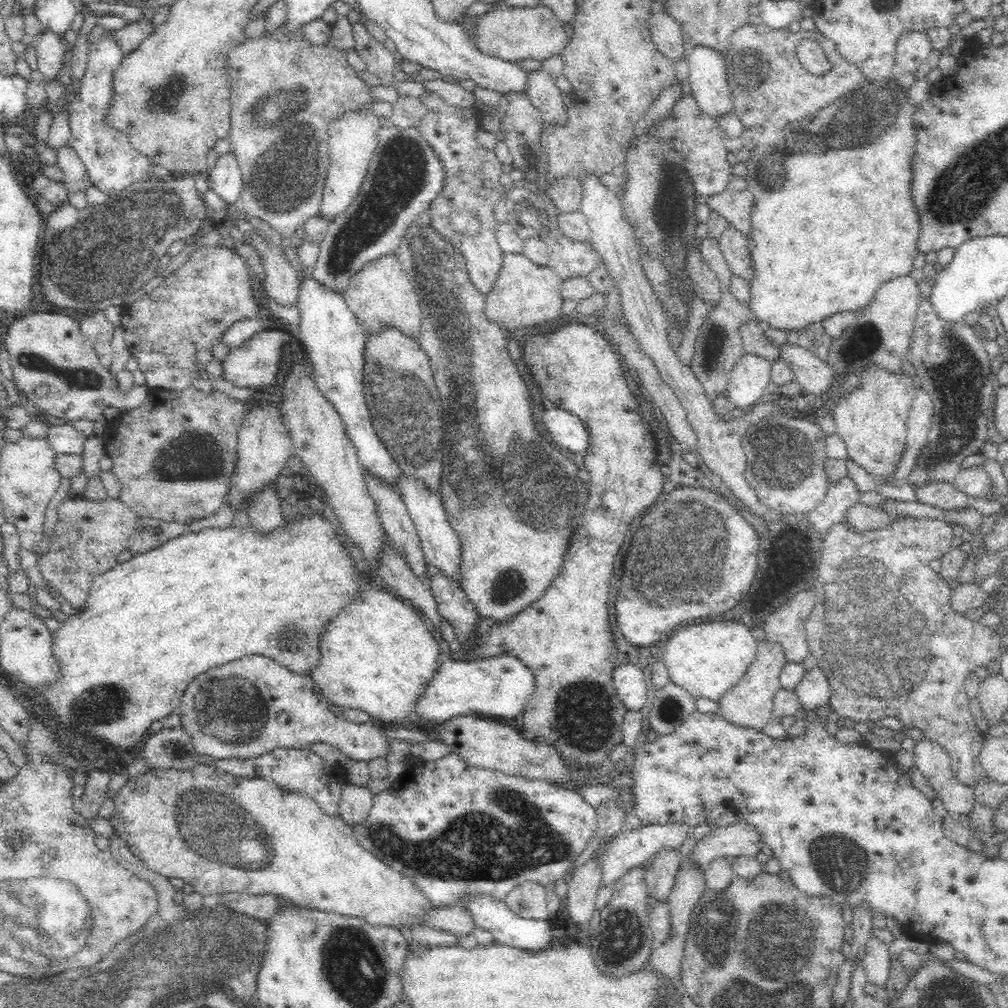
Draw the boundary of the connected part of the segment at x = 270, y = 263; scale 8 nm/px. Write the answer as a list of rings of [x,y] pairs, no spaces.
[[[252,234],[249,238],[257,249],[266,255],[267,273],[262,284],[268,298],[272,298],[282,308],[296,305],[302,282],[287,258],[276,249],[276,246],[266,245],[264,241],[260,241],[258,235]]]

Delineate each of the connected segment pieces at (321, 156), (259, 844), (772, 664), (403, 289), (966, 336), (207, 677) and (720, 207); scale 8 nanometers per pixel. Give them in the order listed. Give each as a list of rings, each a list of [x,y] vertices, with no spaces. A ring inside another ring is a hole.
[[[281,29],[274,36],[258,37],[256,39],[245,40],[239,46],[232,48],[232,51],[227,55],[226,72],[230,83],[232,108],[231,130],[228,132],[228,139],[231,142],[231,148],[235,150],[239,165],[242,169],[242,188],[240,194],[236,196],[236,200],[226,203],[226,212],[222,222],[226,219],[236,218],[238,214],[247,214],[249,217],[261,218],[272,225],[274,230],[281,232],[285,238],[294,234],[295,227],[301,226],[310,216],[316,215],[316,210],[320,206],[320,198],[325,184],[327,168],[329,166],[329,154],[327,151],[327,129],[328,124],[340,117],[344,112],[353,109],[360,109],[362,104],[373,104],[369,94],[370,86],[367,86],[359,77],[355,70],[347,62],[347,54],[343,50],[335,48],[332,44],[325,46],[309,46],[305,42],[303,35],[296,36],[290,44],[285,44],[285,36],[282,36]]]
[[[196,763],[192,768],[149,768],[147,772],[138,774],[138,776],[129,776],[126,783],[113,797],[115,809],[108,817],[109,822],[114,828],[114,834],[128,845],[128,848],[136,855],[146,868],[160,874],[160,876],[171,878],[182,878],[187,884],[187,888],[194,890],[202,897],[210,894],[219,894],[220,892],[244,892],[248,894],[273,894],[276,897],[283,897],[303,906],[310,908],[323,909],[324,911],[338,912],[346,916],[356,916],[364,919],[368,924],[374,927],[394,927],[398,932],[402,928],[416,928],[416,926],[431,926],[431,916],[435,915],[444,904],[435,904],[426,892],[420,888],[415,880],[407,873],[400,872],[386,860],[377,857],[359,843],[355,837],[352,826],[340,819],[340,817],[328,816],[319,804],[310,798],[307,794],[282,791],[274,785],[271,779],[254,776],[238,776],[232,772],[218,768],[215,763],[206,765]]]
[[[765,636],[764,640],[758,642],[757,654],[744,676],[718,701],[721,705],[719,715],[734,724],[747,724],[763,730],[768,720],[773,717],[774,696],[782,688],[780,675],[786,663],[787,653],[784,644]]]
[[[390,254],[376,260],[371,267],[366,267],[355,276],[355,283],[348,290],[344,302],[356,317],[361,330],[369,338],[392,329],[404,335],[404,338],[416,341],[422,326],[419,299],[417,290],[400,260],[396,254]]]
[[[931,297],[920,301],[915,327],[902,362],[908,362],[914,368],[920,388],[932,399],[934,412],[922,460],[914,474],[910,474],[912,488],[927,481],[953,483],[963,459],[970,454],[980,454],[988,439],[997,380],[990,368],[993,357],[975,331],[972,325],[943,318]]]
[[[250,654],[203,672],[192,680],[182,695],[178,713],[192,747],[199,754],[207,754],[215,759],[250,758],[276,748],[302,749],[306,744],[314,742],[330,744],[348,759],[367,761],[378,756],[386,757],[389,742],[382,734],[381,727],[375,726],[370,720],[354,723],[344,715],[336,716],[330,712],[330,704],[331,700],[319,690],[310,671],[292,669],[290,665],[280,664],[272,656]]]
[[[734,175],[722,192],[707,196],[705,204],[726,219],[728,226],[749,238],[754,231],[751,217],[754,203],[753,192],[748,188],[745,179]]]

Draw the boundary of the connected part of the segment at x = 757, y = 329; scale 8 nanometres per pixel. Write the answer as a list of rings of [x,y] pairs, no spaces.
[[[758,320],[747,322],[741,328],[741,335],[743,338],[743,354],[755,354],[771,363],[779,359],[780,345],[768,340],[762,324]]]

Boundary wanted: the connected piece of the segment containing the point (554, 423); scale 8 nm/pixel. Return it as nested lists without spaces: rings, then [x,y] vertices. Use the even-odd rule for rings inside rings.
[[[558,406],[544,412],[544,430],[551,439],[570,452],[587,453],[591,443],[587,425],[576,414]]]

